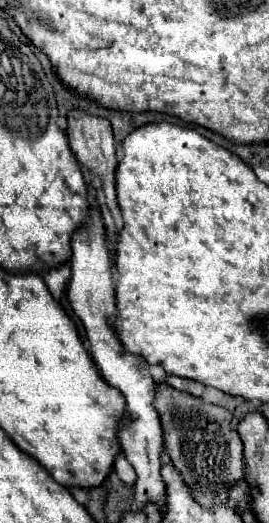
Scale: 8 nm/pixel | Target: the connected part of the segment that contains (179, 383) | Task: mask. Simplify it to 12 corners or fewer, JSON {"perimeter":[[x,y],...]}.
{"perimeter":[[167,375],[161,383],[201,397],[205,387],[197,381]]}

